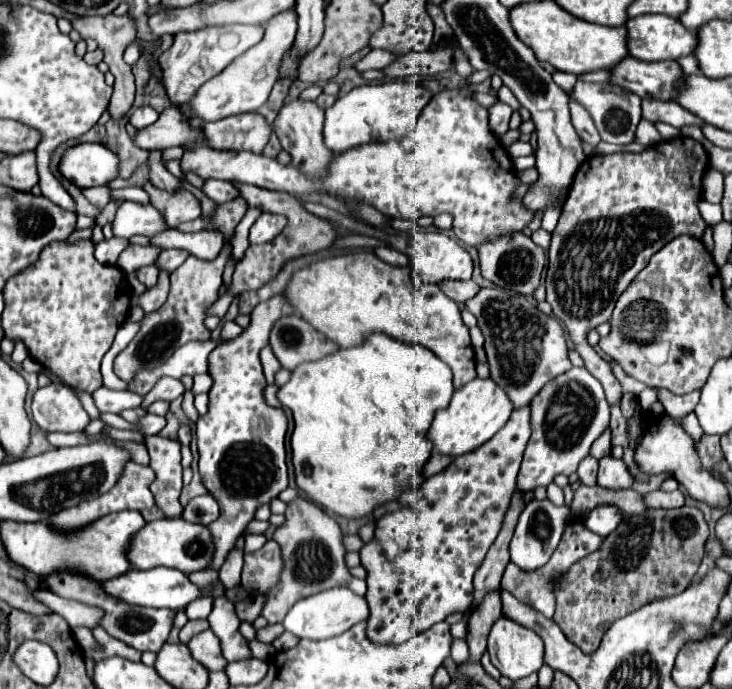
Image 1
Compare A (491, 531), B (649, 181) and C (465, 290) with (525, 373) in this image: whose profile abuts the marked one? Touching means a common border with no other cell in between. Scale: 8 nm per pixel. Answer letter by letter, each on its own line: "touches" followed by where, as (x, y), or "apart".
A: touches (521, 406)
B: touches (561, 325)
C: touches (473, 296)

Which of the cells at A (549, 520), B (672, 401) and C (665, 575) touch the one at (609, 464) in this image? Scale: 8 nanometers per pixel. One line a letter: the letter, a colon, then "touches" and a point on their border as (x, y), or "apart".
A: apart
B: apart
C: touches (615, 489)

